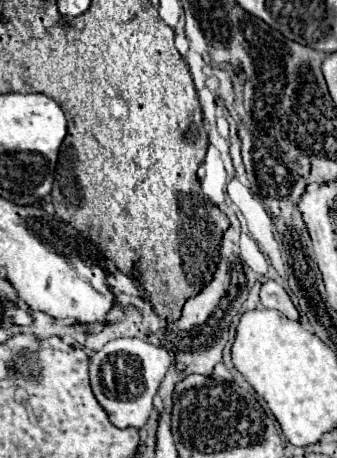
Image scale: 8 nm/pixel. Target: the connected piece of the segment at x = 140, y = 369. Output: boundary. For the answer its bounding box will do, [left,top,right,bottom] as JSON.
[90,338,172,428]

